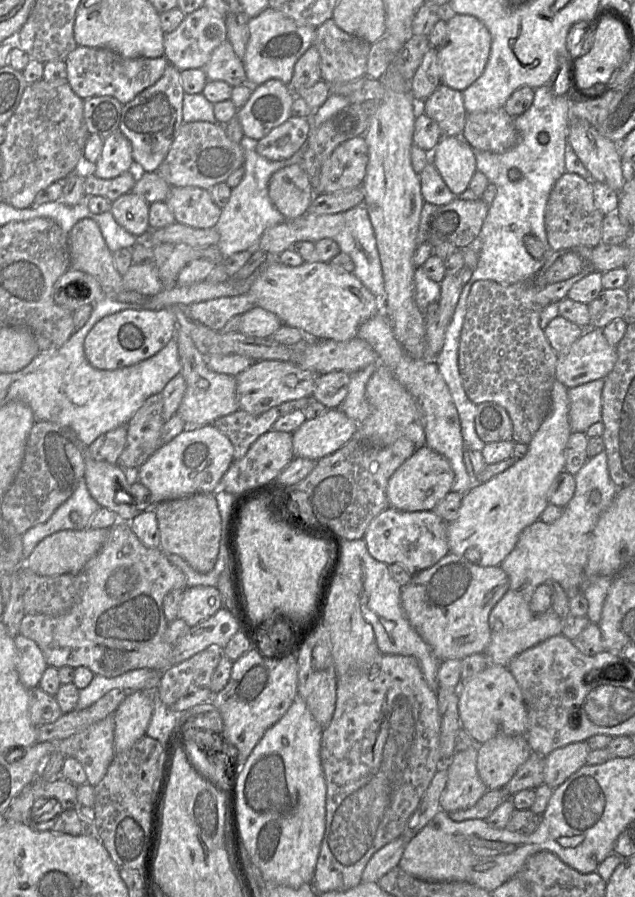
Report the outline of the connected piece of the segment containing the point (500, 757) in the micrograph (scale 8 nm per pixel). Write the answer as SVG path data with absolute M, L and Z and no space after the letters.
M497 735L479 744L477 771L488 789L504 788L532 753L525 736Z

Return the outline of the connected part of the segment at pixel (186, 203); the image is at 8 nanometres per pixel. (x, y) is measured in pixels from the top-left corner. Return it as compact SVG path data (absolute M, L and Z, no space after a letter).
M196 186L171 187L165 203L176 222L194 228L214 227L221 214L209 190Z

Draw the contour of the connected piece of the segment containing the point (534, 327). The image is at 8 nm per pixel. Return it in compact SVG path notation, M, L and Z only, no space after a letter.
M584 245L558 250L527 280L511 285L478 280L471 286L458 350L458 367L463 388L474 404L494 402L507 411L512 421L512 441L515 443L528 445L551 409L551 390L556 380L558 354L540 328L540 313L550 303L566 298L574 283L596 271L592 251L593 247Z

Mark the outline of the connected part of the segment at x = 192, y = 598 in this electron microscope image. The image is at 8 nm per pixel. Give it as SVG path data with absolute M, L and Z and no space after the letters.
M187 587L180 602L178 618L193 627L215 614L221 607L221 596L216 587Z

